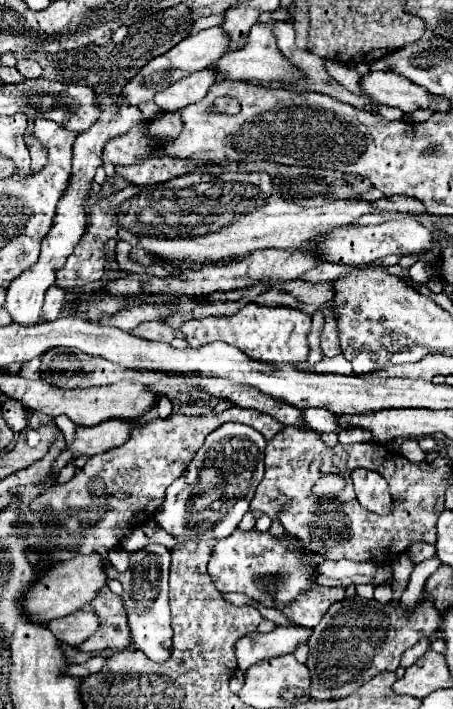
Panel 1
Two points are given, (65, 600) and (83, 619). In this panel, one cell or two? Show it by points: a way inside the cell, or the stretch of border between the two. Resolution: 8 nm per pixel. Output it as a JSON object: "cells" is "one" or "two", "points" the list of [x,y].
{"cells":"two","points":[[47,623],[50,622],[50,620],[55,620],[58,618],[63,618],[64,616],[69,616],[74,612],[78,612],[78,610],[90,608]]}

